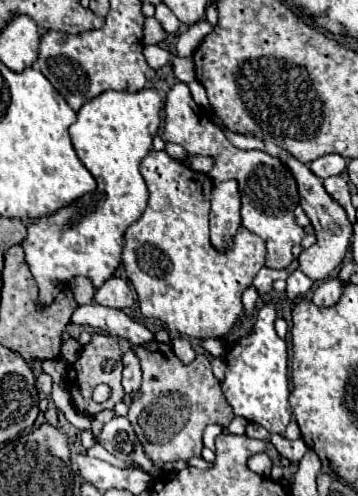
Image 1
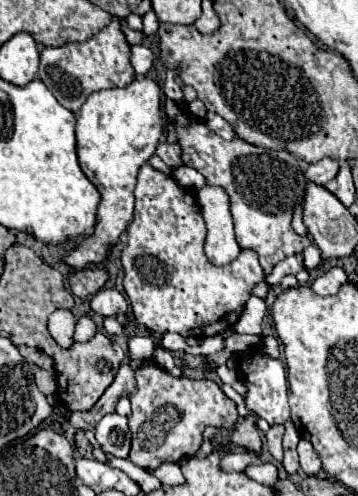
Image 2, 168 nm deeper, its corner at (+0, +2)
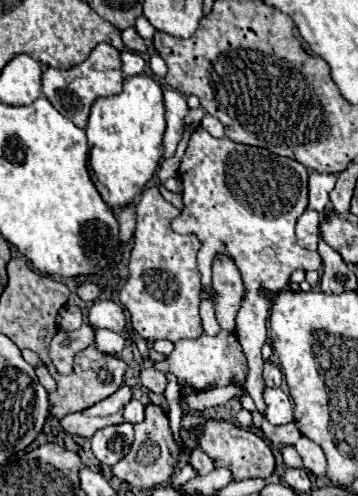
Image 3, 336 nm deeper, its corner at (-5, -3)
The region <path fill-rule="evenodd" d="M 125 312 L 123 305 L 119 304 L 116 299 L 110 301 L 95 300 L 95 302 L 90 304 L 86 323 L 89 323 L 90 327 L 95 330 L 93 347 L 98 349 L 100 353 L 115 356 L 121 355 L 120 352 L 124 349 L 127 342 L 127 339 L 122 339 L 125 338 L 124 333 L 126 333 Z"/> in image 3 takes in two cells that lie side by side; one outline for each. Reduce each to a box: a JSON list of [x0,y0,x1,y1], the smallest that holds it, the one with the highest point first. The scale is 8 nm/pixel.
[[86,299,126,333],[93,329,127,356]]

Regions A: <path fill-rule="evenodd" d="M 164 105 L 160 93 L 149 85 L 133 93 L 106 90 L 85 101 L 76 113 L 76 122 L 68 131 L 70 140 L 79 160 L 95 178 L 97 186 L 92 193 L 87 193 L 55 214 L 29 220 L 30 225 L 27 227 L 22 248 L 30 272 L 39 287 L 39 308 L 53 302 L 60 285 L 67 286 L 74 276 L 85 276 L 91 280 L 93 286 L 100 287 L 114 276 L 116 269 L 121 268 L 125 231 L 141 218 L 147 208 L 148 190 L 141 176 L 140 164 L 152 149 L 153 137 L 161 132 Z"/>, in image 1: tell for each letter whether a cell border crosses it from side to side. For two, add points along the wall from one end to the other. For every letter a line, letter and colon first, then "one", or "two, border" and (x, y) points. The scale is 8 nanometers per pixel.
A: one

